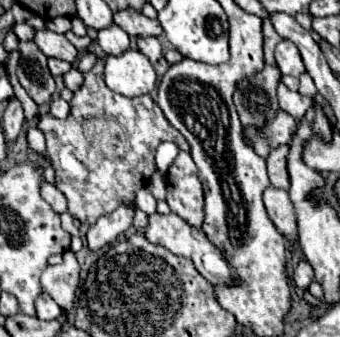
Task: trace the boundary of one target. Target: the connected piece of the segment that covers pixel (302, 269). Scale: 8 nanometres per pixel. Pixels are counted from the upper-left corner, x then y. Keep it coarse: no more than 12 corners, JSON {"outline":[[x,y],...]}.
{"outline":[[302,260],[294,270],[294,284],[308,288],[314,282],[312,266]]}

